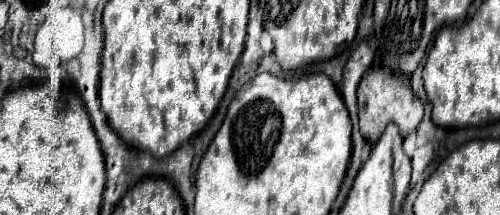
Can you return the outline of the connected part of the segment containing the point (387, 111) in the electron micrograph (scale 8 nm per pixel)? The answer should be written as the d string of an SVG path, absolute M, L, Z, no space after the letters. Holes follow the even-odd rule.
M372 68L364 74L364 78L360 80L360 86L358 86L358 116L360 116L360 132L364 134L364 138L370 144L376 144L378 138L382 136L384 128L390 122L398 124L402 136L408 136L410 132L414 132L424 116L424 104L412 92L410 84L406 84L400 76L392 74L386 68L378 68L378 70ZM386 78L392 82L382 82Z

